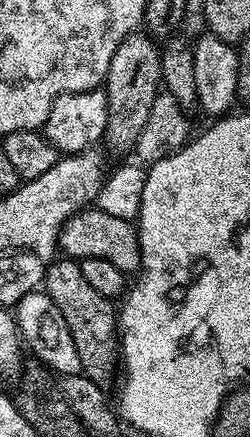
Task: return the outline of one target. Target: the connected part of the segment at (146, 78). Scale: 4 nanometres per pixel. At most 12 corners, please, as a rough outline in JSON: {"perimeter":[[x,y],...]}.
{"perimeter":[[147,31],[110,58],[104,140],[136,145],[162,91],[160,48]]}

